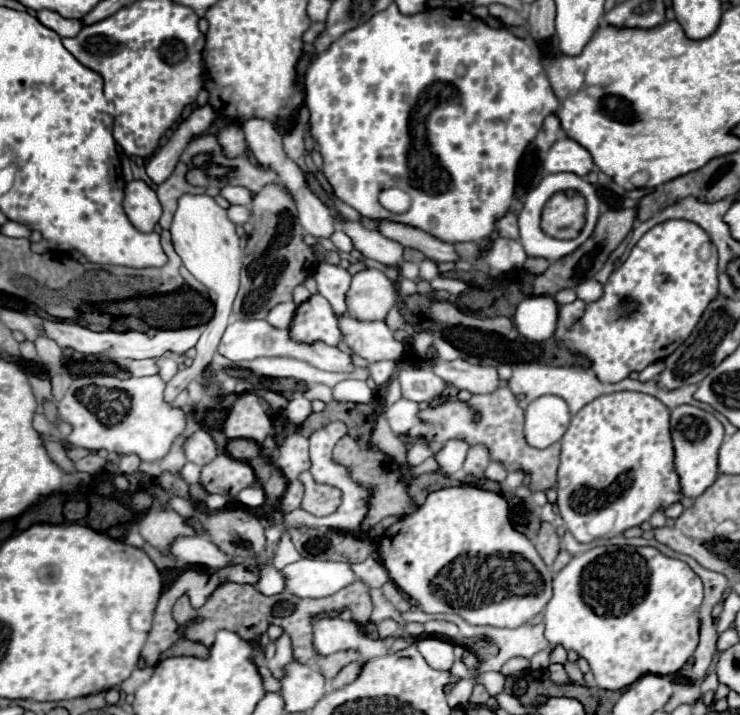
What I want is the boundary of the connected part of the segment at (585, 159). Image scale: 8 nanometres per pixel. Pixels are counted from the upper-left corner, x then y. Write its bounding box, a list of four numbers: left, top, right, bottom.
[544,136,594,176]

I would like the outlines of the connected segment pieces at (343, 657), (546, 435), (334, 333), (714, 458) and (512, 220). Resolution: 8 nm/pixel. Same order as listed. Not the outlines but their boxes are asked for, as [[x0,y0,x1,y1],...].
[[316,650,360,678],[524,396,570,448],[290,294,344,346],[672,406,724,498],[496,208,518,240]]

